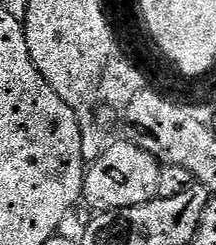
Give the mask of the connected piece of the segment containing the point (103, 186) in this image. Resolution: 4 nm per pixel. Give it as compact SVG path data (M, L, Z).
M111 141L104 154L95 162L89 163L82 185L81 201L87 202L94 212L136 208L136 204L148 204L158 197L162 168L163 163L137 142Z

